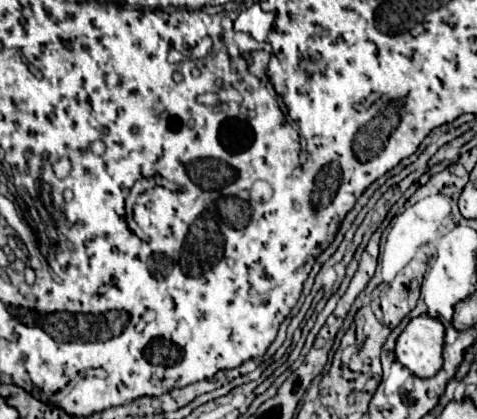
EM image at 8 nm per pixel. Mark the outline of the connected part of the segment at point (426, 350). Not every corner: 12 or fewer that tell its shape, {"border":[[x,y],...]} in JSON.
{"border":[[413,318],[395,356],[413,374],[439,372],[445,326]]}

